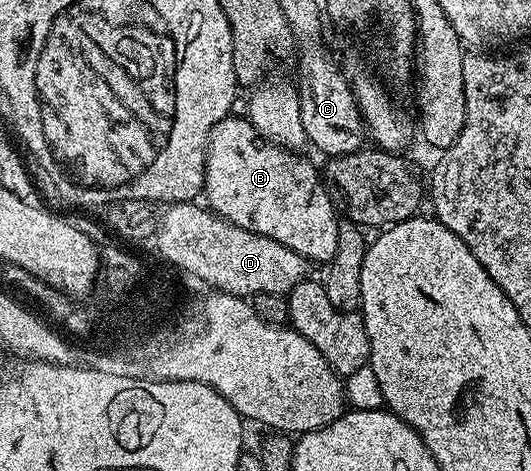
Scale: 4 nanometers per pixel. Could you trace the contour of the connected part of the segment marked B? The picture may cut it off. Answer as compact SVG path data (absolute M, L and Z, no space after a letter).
M231 115L212 127L206 144L204 201L228 223L244 227L268 239L276 239L276 243L283 250L298 253L307 262L329 263L336 255L340 217L319 166L317 169L312 162L305 161L302 155L295 155L281 145L273 145L271 141L267 141L245 116Z

